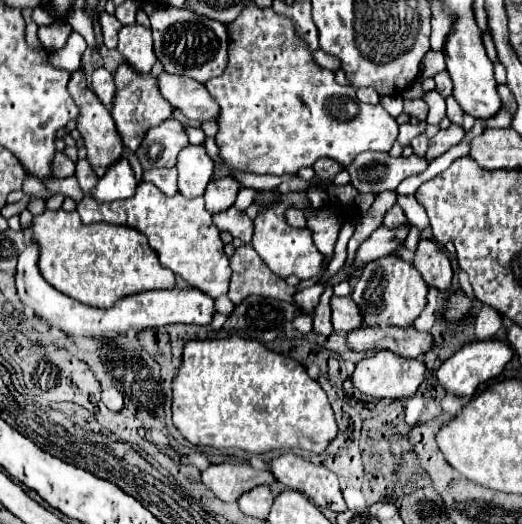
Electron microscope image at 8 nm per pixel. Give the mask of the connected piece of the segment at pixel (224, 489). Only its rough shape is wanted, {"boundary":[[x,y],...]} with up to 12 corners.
{"boundary":[[219,463],[201,481],[221,501],[237,501],[257,485],[273,485],[271,471]]}

